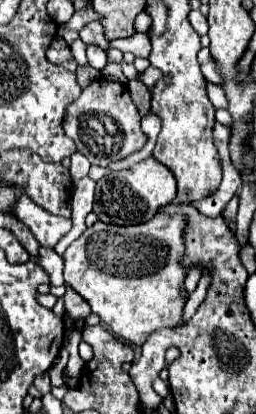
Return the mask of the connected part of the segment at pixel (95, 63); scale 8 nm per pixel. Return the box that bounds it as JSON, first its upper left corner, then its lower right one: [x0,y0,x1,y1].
[86,45,106,71]

